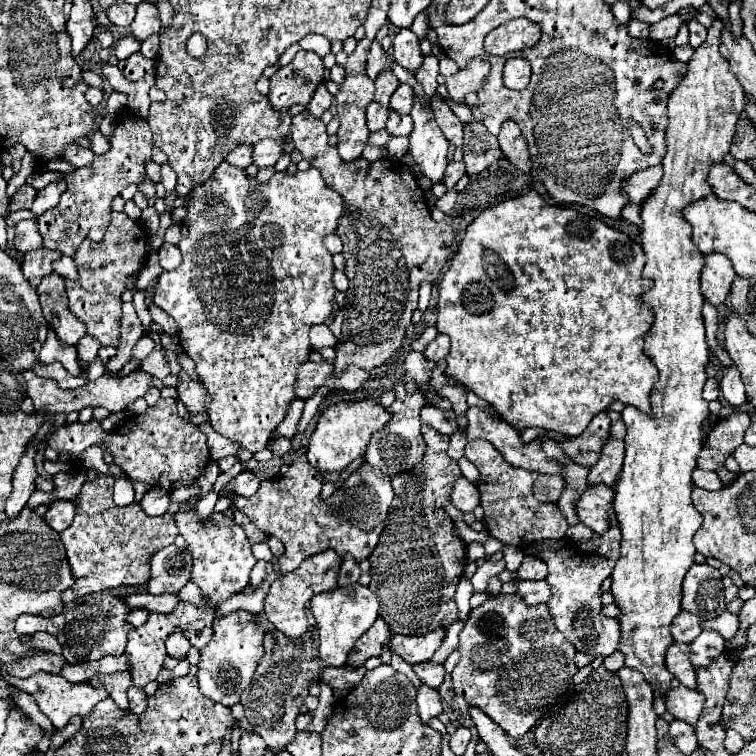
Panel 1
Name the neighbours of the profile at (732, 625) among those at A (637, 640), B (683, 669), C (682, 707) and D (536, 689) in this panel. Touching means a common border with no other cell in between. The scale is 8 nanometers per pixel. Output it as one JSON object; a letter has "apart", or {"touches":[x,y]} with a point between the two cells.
{"A":"apart","B":"apart","C":"apart","D":"apart"}

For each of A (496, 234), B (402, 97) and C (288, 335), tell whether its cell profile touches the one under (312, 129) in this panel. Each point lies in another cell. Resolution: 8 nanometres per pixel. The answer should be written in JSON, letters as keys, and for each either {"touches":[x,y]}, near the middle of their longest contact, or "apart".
{"A":{"touches":[450,258]},"B":"apart","C":{"touches":[332,189]}}

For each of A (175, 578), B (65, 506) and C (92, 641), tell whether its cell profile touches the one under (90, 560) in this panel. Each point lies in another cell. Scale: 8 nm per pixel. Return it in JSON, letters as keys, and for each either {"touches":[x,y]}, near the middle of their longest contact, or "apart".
{"A":{"touches":[150,558]},"B":{"touches":[74,517]},"C":{"touches":[85,595]}}

